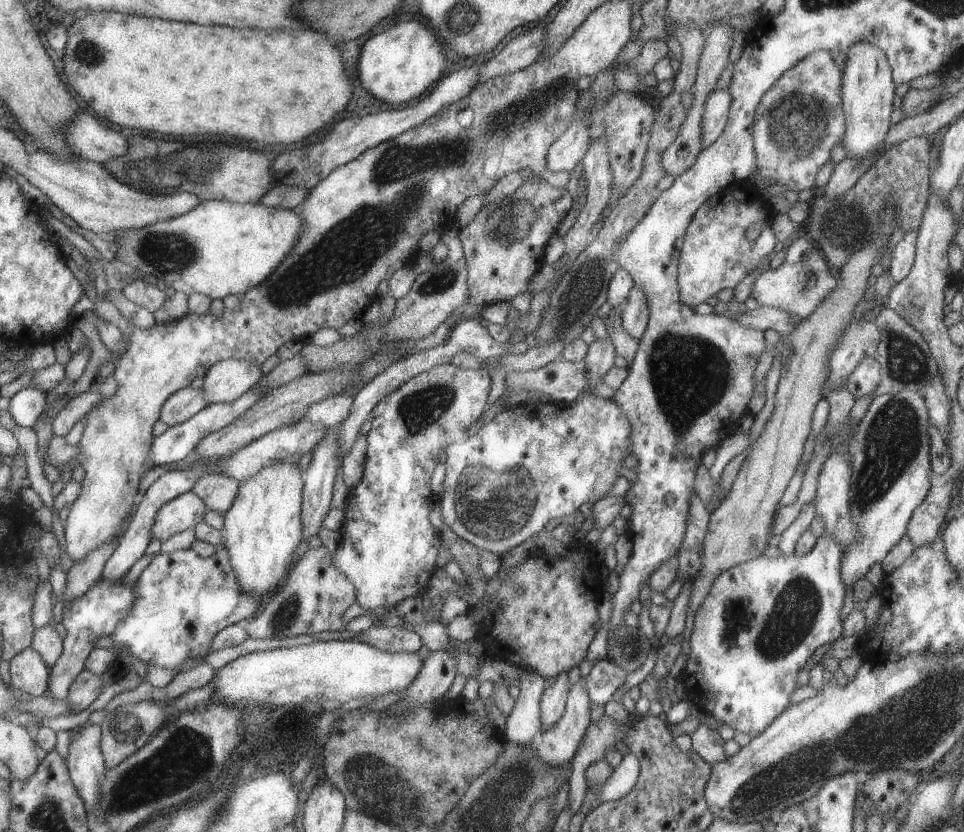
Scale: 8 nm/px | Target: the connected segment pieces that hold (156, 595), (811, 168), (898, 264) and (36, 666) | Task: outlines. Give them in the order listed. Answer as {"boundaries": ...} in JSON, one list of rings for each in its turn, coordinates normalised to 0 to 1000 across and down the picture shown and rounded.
{"boundaries":[[[[230,654],[223,656],[223,663],[213,671],[204,668],[196,657],[174,666],[163,665],[143,692],[136,736],[121,750],[114,764],[121,774],[121,779],[117,780],[121,784],[122,779],[130,779],[137,791],[163,803],[184,803],[192,793],[211,792],[216,786],[215,781],[223,761],[248,745],[262,740],[273,726],[272,720],[274,718],[269,714],[254,714],[248,707],[248,700],[238,678],[238,666]]],[[[849,60],[835,67],[810,89],[800,101],[796,111],[791,111],[785,130],[783,142],[779,149],[779,166],[781,166],[781,185],[783,185],[783,204],[777,209],[776,219],[783,220],[786,212],[802,221],[815,224],[817,228],[829,231],[837,227],[845,230],[845,207],[861,192],[860,180],[873,171],[877,159],[877,141],[872,123],[872,84],[866,78],[859,60]]],[[[943,276],[938,279],[936,286],[927,296],[923,304],[923,314],[919,328],[924,333],[925,340],[937,337],[948,316],[950,298],[950,281]]],[[[32,776],[24,779],[9,794],[9,825],[30,835],[43,837],[50,826],[52,803]]]]}

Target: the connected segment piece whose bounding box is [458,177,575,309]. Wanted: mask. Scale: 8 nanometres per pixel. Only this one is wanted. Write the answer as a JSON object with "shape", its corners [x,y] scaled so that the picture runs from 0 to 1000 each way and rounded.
{"shape":[[[562,213],[540,221],[532,233],[499,249],[481,274],[475,278],[479,304],[484,319],[484,364],[498,371],[512,363],[528,363],[536,353],[547,350],[547,344],[555,327],[563,316],[563,298],[567,288],[576,282],[576,274],[596,245],[593,226],[574,226]]]}

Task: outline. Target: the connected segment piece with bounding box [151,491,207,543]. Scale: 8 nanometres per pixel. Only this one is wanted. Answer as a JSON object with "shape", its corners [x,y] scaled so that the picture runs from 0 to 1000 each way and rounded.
{"shape":[[[198,590],[191,591],[172,603],[163,613],[157,632],[158,647],[167,653],[179,642],[192,636],[201,636],[214,614],[213,605]]]}

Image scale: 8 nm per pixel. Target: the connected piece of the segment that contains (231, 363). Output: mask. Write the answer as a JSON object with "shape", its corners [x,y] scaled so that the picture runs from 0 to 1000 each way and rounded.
{"shape":[[[230,433],[213,448],[209,474],[215,487],[240,483],[260,468],[271,452],[268,438],[256,433]]]}

